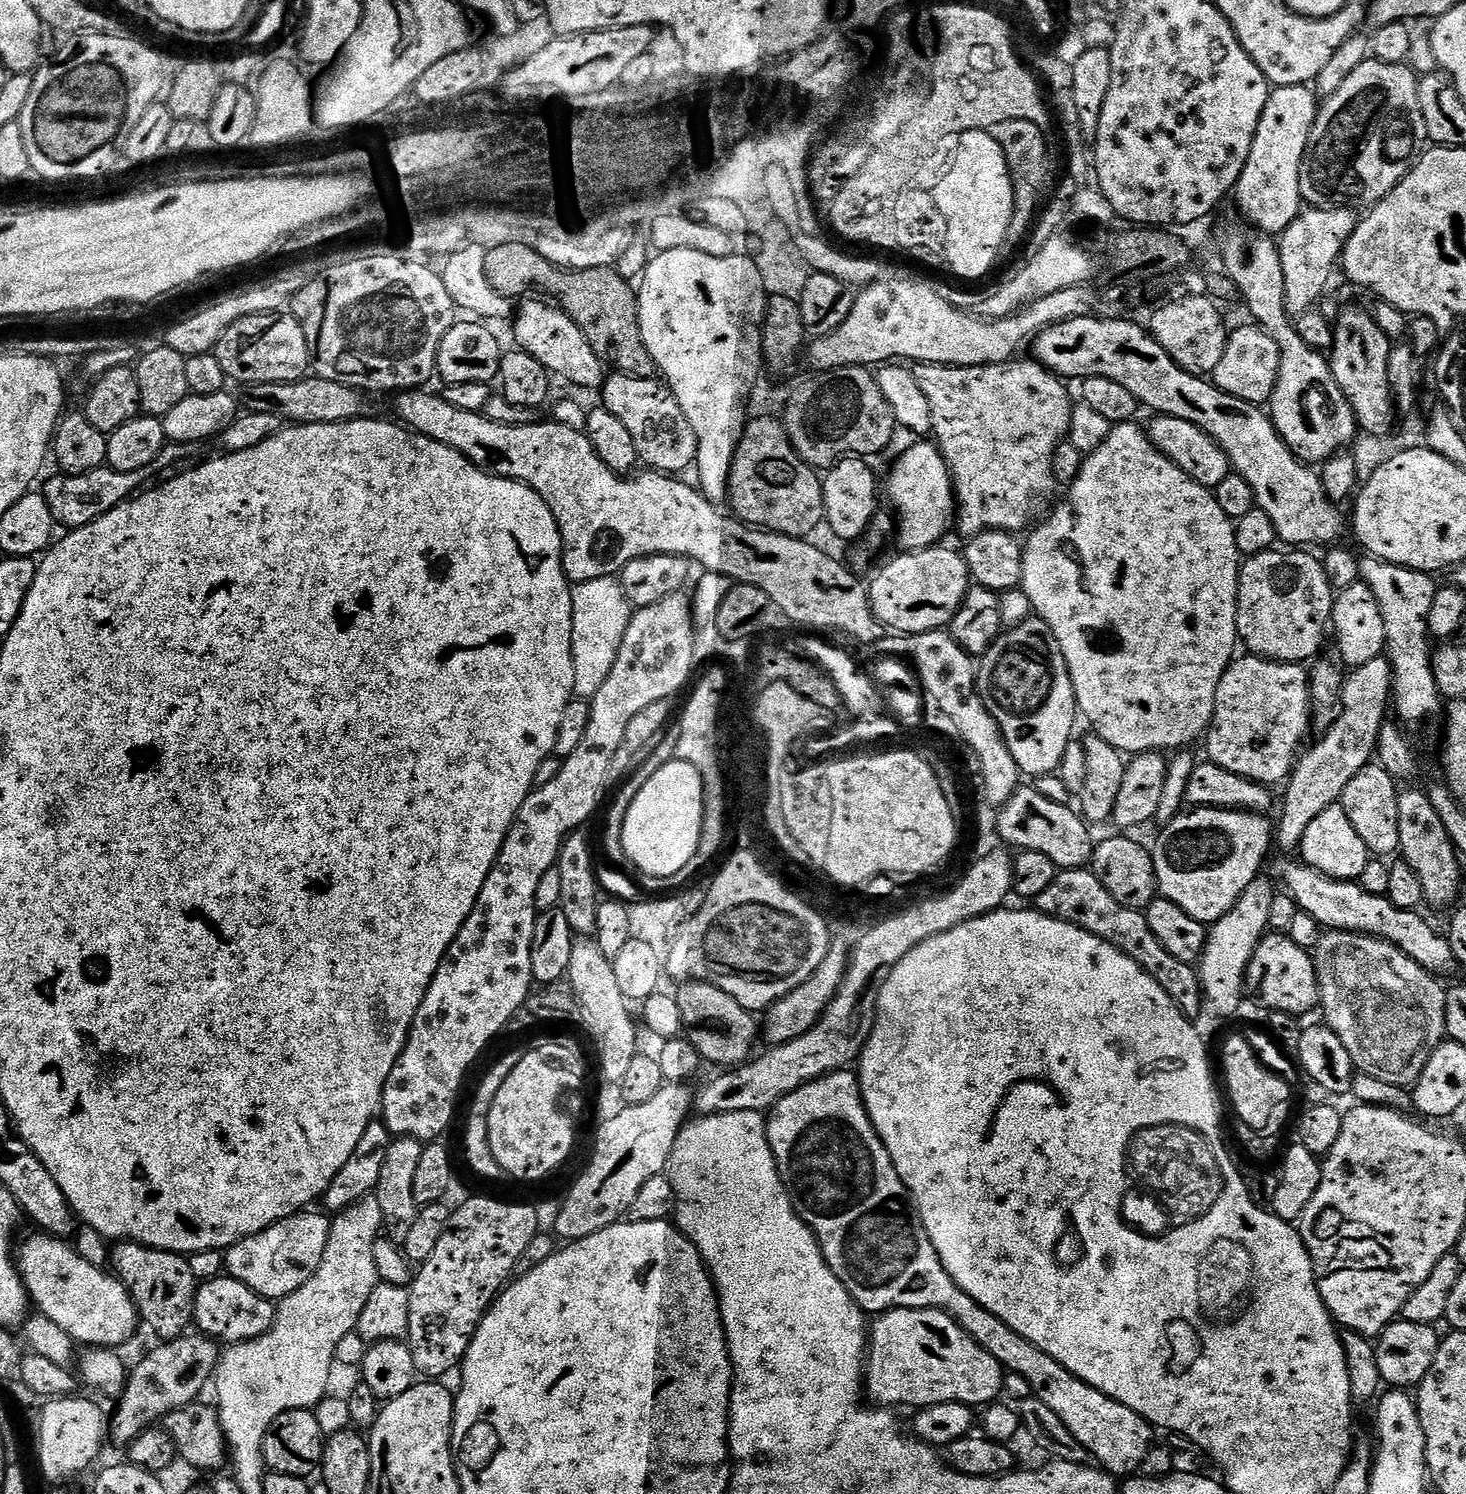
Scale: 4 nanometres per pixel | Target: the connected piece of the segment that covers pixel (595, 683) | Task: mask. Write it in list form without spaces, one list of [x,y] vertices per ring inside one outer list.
[[[607,576],[582,582],[572,589],[574,606],[574,693],[577,697],[591,698],[602,686],[618,656],[619,647],[626,635],[634,609],[622,590],[619,579]]]

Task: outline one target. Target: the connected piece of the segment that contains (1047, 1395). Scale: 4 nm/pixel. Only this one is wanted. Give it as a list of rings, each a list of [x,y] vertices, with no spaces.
[[[1023,1342],[1022,1350],[1024,1365],[1019,1371],[1022,1378],[1030,1382],[1033,1397],[1046,1402],[1046,1406],[1050,1406],[1050,1410],[1054,1410],[1054,1414],[1066,1422],[1066,1430],[1070,1430],[1070,1434],[1074,1434],[1074,1438],[1086,1446],[1093,1461],[1116,1478],[1127,1478],[1139,1473],[1146,1454],[1154,1447],[1153,1425],[1146,1418],[1134,1414],[1130,1406],[1122,1406],[1122,1402],[1102,1394],[1102,1390],[1094,1390],[1094,1386],[1070,1374],[1066,1366],[1054,1362],[1050,1354],[1038,1350],[1034,1342]]]

